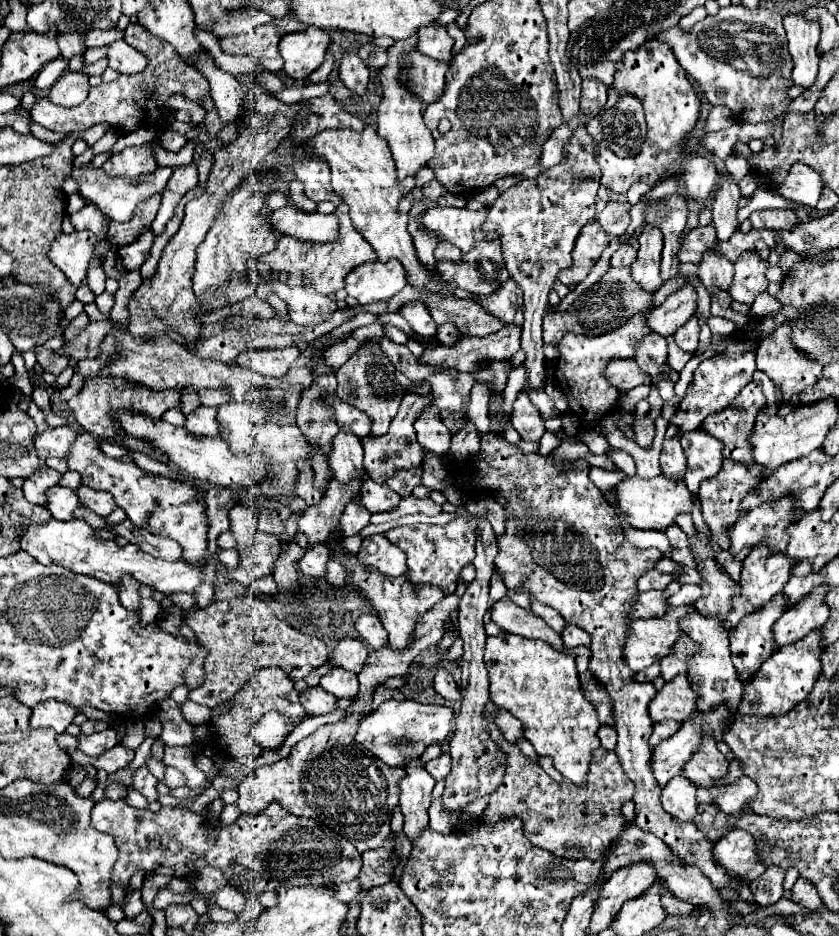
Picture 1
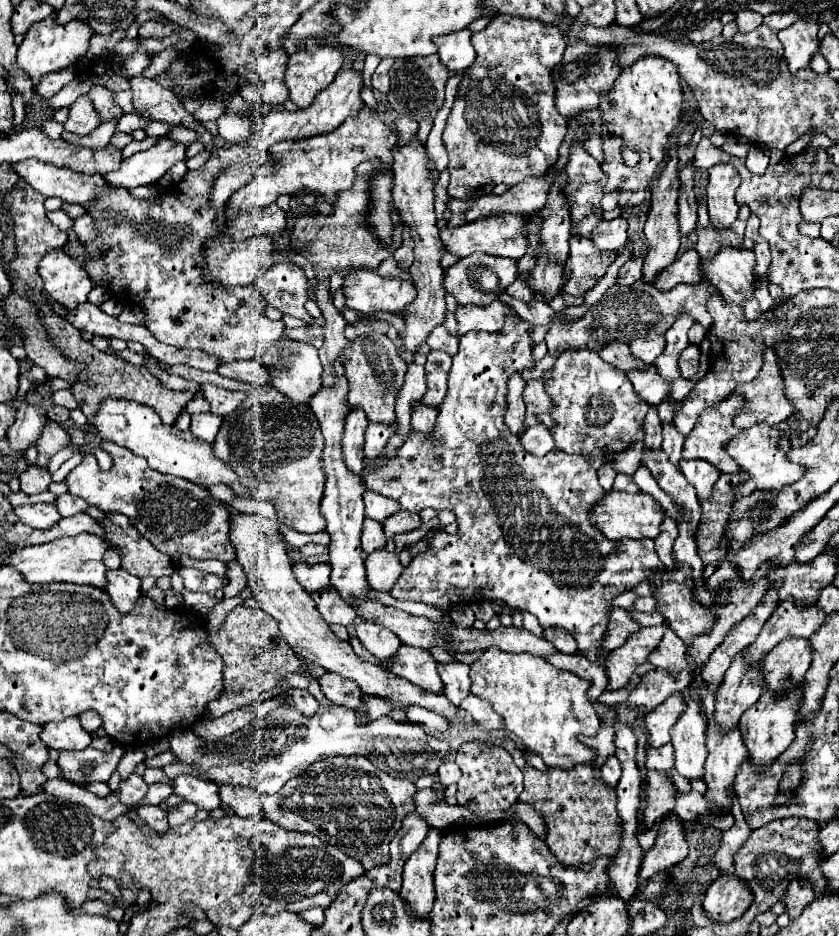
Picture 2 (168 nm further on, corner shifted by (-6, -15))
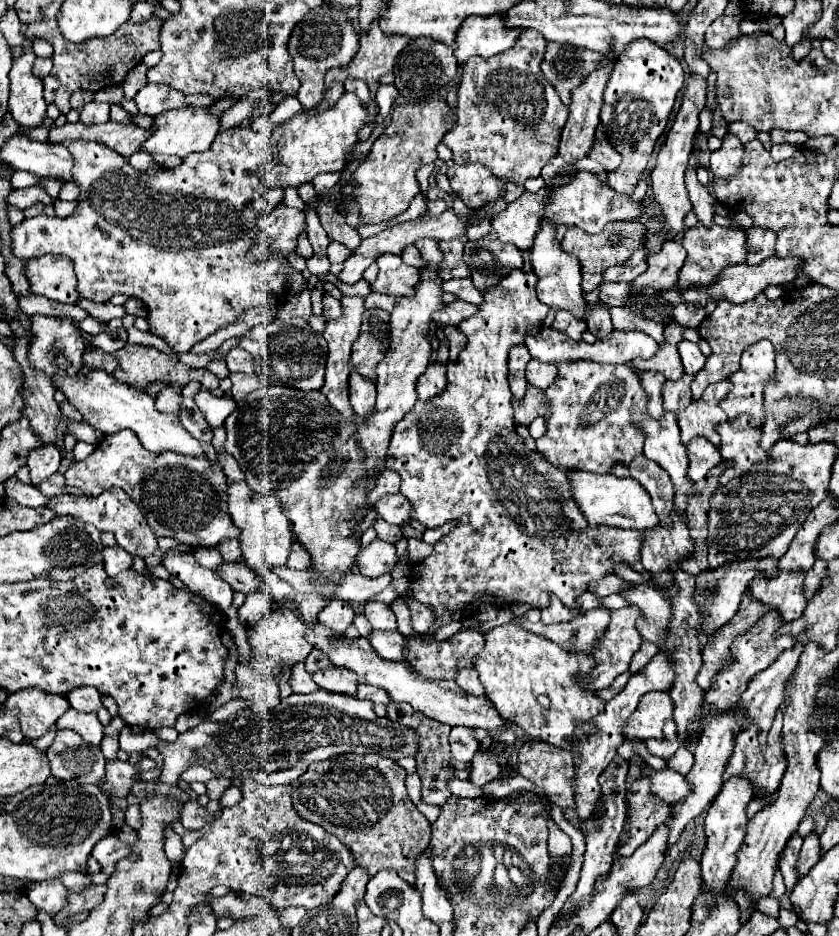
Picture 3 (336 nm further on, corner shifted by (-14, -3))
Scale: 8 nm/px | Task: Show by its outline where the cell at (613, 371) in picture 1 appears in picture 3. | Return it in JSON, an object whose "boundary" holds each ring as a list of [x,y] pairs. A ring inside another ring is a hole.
{"boundary":[[[661,345],[659,351],[647,361],[635,359],[633,367],[639,371],[659,371],[669,381],[675,381],[685,373],[681,359],[679,359],[679,353],[677,353],[677,347],[673,347],[673,345]]]}

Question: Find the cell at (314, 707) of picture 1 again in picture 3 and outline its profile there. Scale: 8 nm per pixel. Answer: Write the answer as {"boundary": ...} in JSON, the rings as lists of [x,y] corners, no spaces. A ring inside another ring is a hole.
{"boundary":[[[297,663],[293,667],[293,675],[289,679],[289,685],[293,693],[313,693],[319,689],[319,685],[313,681],[313,675],[305,669],[303,663]]]}

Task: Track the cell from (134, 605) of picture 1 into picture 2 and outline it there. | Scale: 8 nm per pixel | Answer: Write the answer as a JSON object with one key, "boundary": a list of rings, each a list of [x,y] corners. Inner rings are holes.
{"boundary":[[[115,569],[115,571],[107,571],[107,587],[105,591],[109,593],[113,605],[121,611],[127,613],[131,611],[131,607],[135,605],[135,601],[141,597],[141,581],[133,575],[129,575],[123,569]]]}

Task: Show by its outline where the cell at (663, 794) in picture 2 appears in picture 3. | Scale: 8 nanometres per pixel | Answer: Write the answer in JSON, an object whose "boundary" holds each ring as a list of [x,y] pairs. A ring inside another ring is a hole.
{"boundary":[[[637,779],[627,795],[629,815],[631,815],[631,833],[627,843],[619,849],[619,857],[629,857],[639,845],[643,845],[659,823],[667,823],[671,817],[671,805],[663,799],[651,795],[651,783],[647,779]]]}

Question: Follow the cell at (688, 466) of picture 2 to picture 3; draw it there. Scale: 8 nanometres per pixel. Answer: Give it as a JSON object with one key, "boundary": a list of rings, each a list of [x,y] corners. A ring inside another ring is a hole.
{"boundary":[[[703,437],[691,439],[691,443],[687,445],[687,455],[689,455],[689,473],[687,473],[687,477],[691,481],[703,479],[713,467],[723,463],[719,451],[711,443],[707,443],[707,439],[703,439]]]}

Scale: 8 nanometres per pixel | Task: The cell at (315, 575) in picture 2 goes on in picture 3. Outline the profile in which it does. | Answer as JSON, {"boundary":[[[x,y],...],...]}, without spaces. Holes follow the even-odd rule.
{"boundary":[[[293,543],[291,555],[287,559],[287,567],[291,567],[291,569],[309,569],[311,567],[311,555],[307,555],[307,549],[301,543]]]}

